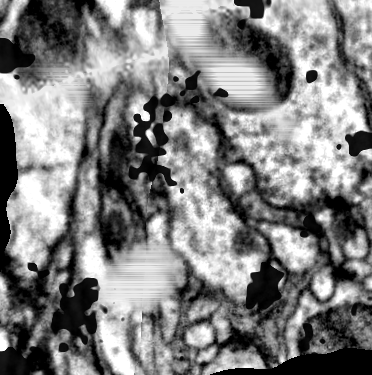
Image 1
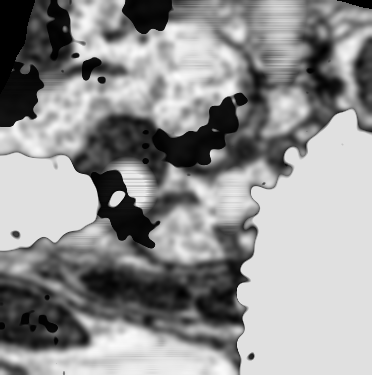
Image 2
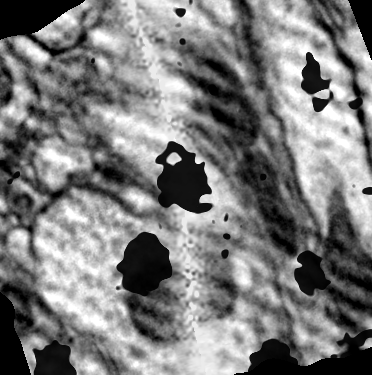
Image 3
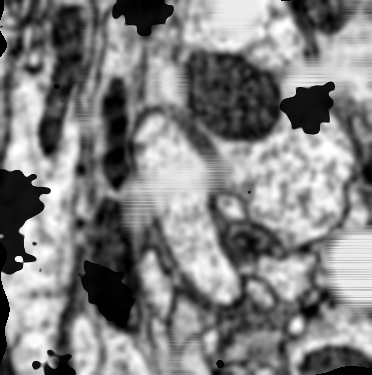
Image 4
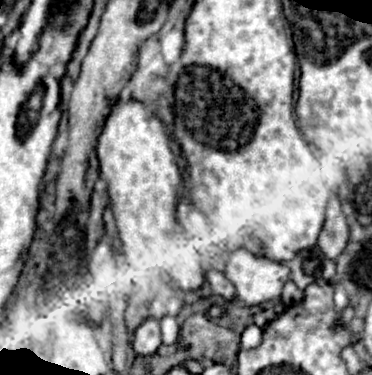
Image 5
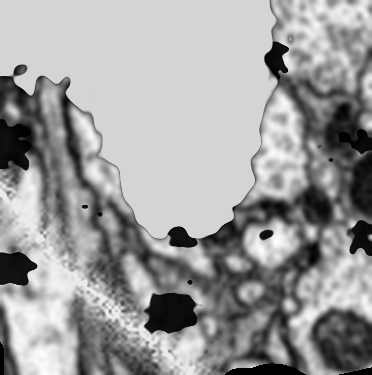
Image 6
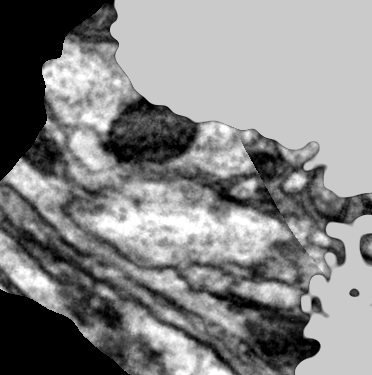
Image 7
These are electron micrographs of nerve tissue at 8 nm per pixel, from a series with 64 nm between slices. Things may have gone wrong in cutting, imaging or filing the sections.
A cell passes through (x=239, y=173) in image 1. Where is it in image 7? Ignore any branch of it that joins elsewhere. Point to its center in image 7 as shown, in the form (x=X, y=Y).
(x=244, y=188)

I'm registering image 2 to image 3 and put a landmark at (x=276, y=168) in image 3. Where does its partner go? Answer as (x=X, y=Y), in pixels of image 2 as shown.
(x=159, y=312)

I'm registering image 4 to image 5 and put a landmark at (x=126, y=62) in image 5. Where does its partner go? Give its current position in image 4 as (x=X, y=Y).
(x=135, y=64)

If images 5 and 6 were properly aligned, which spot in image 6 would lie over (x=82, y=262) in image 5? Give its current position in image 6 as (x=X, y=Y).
(x=117, y=282)

